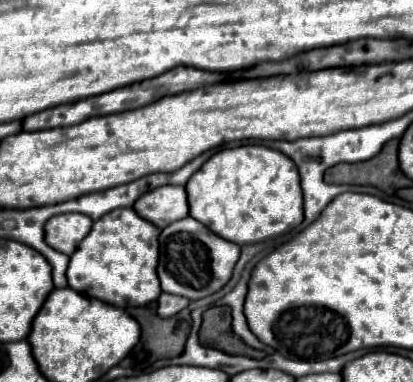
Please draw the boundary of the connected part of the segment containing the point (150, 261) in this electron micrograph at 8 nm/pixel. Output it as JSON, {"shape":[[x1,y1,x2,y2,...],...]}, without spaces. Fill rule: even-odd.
{"shape":[[114,209,106,213,92,225,92,231,70,257,66,271,68,285,78,293,86,293,122,309,154,303,162,293,156,275,158,235,160,229,138,217,134,209]]}

